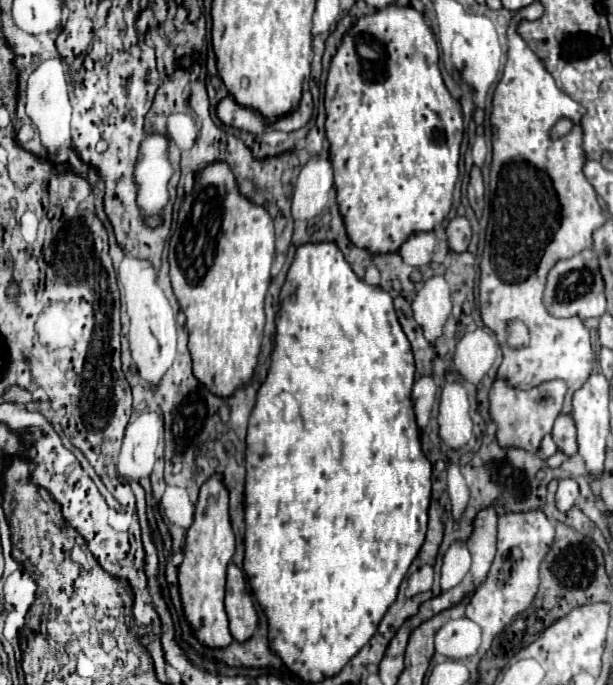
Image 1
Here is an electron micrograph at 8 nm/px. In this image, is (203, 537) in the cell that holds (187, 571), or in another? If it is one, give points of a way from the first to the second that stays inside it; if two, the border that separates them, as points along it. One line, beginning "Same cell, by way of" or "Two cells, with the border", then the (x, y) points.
Same cell, by way of (195, 554)

